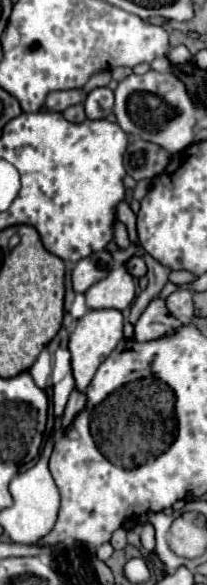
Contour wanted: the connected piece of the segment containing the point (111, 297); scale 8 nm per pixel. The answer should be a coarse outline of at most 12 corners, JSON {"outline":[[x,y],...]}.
{"outline":[[126,266],[86,290],[88,308],[124,310],[136,286]]}

